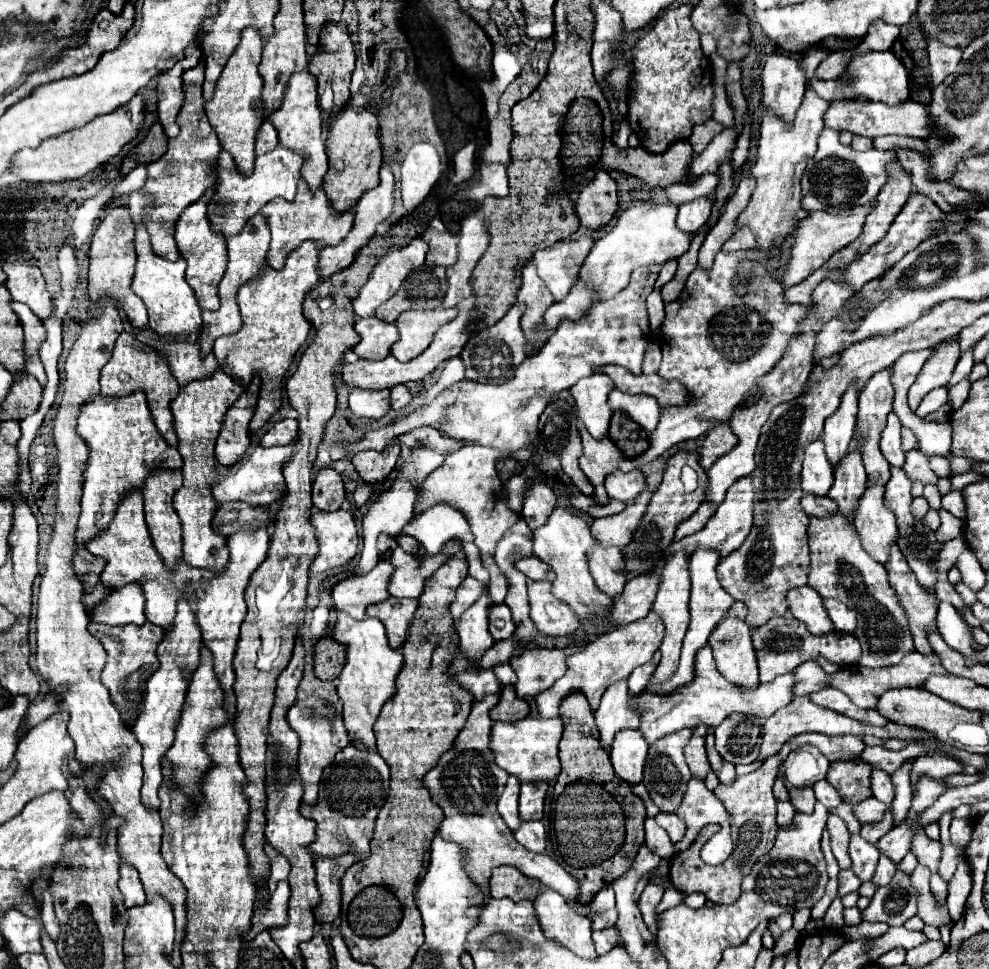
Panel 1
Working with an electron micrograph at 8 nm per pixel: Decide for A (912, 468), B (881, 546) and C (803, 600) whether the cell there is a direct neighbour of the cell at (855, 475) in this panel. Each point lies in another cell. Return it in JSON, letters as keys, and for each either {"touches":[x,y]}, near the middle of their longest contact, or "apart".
{"A":"apart","B":{"touches":[856,500]},"C":"apart"}

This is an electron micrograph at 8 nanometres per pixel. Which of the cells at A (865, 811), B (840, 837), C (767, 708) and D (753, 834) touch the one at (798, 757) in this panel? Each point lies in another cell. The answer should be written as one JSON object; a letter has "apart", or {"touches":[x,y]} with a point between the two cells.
{"A":"apart","B":"apart","C":"apart","D":{"touches":[821,751]}}

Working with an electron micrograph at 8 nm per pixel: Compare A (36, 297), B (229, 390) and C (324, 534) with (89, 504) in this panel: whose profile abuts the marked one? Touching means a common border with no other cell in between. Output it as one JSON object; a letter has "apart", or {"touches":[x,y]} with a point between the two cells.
{"A":"apart","B":{"touches":[181,457]},"C":"apart"}

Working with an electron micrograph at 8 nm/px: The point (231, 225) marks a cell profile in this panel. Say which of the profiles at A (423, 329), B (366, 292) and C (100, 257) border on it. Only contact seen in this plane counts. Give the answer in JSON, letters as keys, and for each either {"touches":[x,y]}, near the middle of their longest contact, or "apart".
{"A":"apart","B":"apart","C":"apart"}

